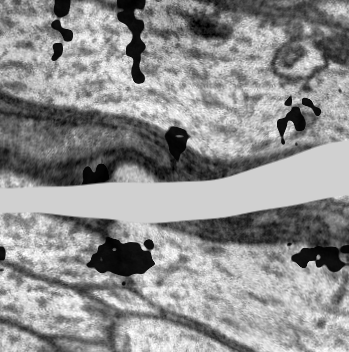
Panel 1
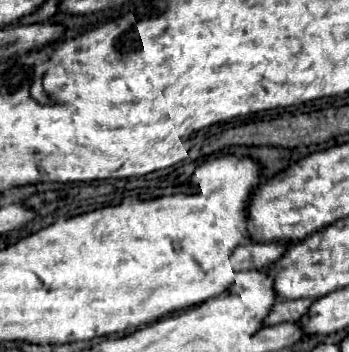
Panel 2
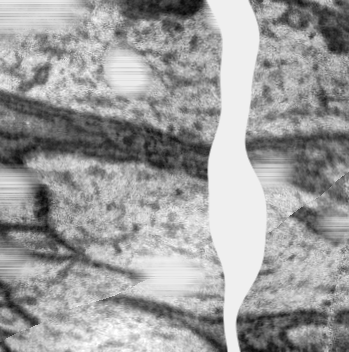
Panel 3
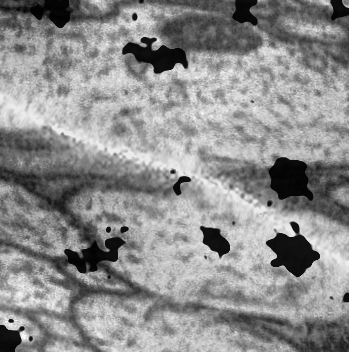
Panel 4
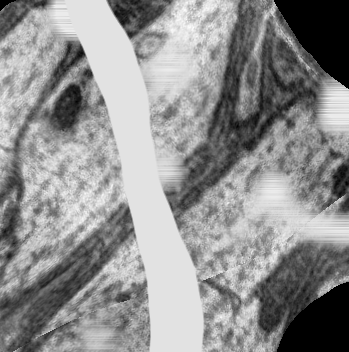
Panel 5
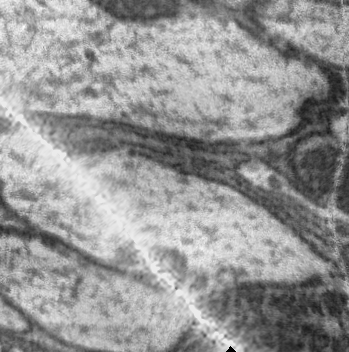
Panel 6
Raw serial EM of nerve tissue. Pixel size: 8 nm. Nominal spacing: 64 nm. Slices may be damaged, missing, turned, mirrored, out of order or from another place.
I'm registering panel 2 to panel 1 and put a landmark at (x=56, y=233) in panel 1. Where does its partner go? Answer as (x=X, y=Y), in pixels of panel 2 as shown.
(x=288, y=183)

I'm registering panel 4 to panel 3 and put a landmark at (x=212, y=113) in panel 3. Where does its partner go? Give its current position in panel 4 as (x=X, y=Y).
(x=282, y=141)

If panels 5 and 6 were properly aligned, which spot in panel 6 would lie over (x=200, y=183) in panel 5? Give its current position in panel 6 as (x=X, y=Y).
(x=189, y=152)

